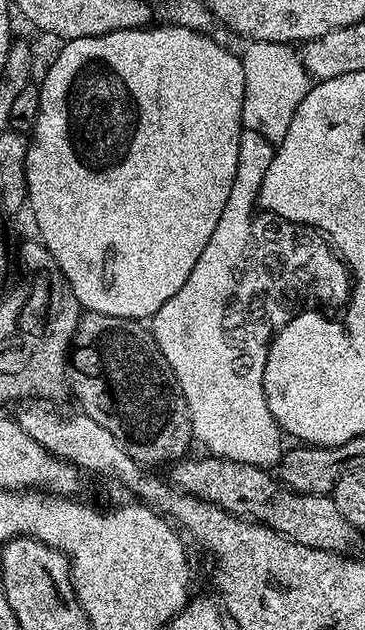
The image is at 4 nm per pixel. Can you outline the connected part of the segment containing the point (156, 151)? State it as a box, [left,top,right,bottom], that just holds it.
[24,25,246,319]

